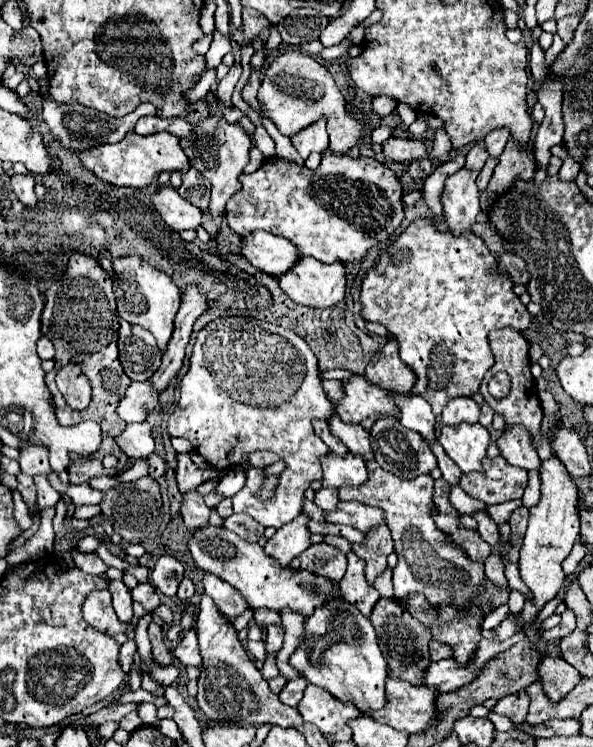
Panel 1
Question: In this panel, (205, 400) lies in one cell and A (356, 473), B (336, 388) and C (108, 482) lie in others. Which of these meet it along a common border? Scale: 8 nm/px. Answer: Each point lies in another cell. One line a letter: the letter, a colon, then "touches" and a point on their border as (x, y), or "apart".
A: touches (321, 465)
B: touches (326, 393)
C: apart

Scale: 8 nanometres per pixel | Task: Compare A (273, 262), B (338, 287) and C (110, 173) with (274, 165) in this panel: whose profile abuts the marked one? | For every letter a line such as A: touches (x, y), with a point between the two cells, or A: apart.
A: touches (276, 235)
B: touches (322, 261)
C: apart

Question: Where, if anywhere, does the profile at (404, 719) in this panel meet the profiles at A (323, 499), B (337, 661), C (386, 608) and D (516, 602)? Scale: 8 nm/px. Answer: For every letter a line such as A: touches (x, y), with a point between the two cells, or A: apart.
A: apart
B: touches (386, 697)
C: touches (406, 681)
D: apart

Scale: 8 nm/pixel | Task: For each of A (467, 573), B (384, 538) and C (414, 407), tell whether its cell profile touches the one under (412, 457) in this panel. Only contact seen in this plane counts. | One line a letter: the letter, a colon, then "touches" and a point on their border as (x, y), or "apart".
A: touches (397, 475)
B: apart
C: touches (414, 431)

